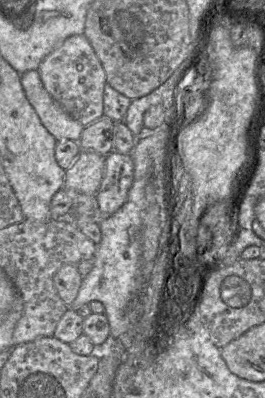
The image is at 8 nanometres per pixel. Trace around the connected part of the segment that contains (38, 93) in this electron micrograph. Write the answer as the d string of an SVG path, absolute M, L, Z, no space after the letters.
M37 70L21 74L21 84L42 124L57 141L79 141L84 126L73 119L48 93Z

